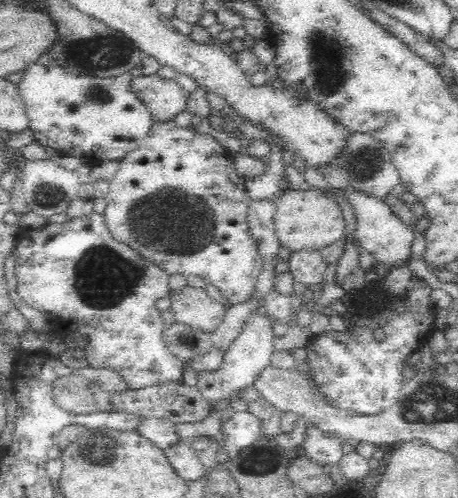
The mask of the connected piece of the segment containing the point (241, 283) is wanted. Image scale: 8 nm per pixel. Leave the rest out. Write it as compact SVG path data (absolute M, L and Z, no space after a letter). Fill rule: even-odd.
M175 122L153 123L138 148L118 160L118 170L109 181L109 191L105 198L106 207L103 217L109 232L116 240L130 245L130 248L140 252L142 256L158 262L158 265L162 266L162 269L166 269L166 272L170 275L182 273L186 276L194 274L202 277L206 284L211 283L220 289L222 298L225 297L231 305L236 305L245 302L252 295L258 274L261 272L261 262L256 241L252 239L247 223L248 209L252 200L245 191L245 180L240 177L234 168L232 157L233 154L220 145L214 137L200 135L195 130L182 130L182 128L178 128Z

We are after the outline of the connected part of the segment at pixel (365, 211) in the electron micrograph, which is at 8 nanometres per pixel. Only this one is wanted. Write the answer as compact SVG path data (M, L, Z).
M340 186L344 197L354 212L354 236L359 240L359 244L372 253L377 260L377 266L382 272L389 272L393 267L403 264L408 258L414 235L411 226L402 222L390 208L384 198L374 194L368 194L355 186Z

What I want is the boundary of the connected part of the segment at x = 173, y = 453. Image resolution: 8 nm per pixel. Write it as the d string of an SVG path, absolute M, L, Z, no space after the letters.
M188 441L175 444L163 451L178 476L184 480L197 481L204 476L206 472L204 466Z

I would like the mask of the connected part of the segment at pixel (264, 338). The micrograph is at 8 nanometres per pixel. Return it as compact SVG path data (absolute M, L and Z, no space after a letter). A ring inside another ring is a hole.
M269 318L252 319L242 335L238 336L234 344L226 351L220 368L214 372L200 373L197 376L196 387L212 408L220 402L227 405L234 400L232 396L238 396L240 392L244 392L250 386L254 387L260 373L271 364L271 354L274 352L274 336L269 320Z

